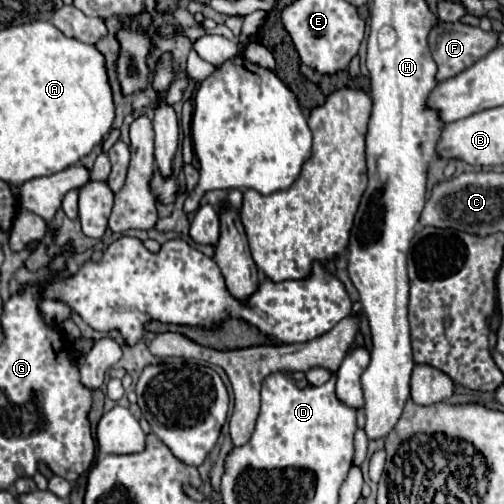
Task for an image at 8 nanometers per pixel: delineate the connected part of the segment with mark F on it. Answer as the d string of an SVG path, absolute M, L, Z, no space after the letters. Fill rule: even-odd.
M438 23L430 33L432 57L438 65L438 81L450 79L496 47L496 33L486 33L480 27L464 23Z

